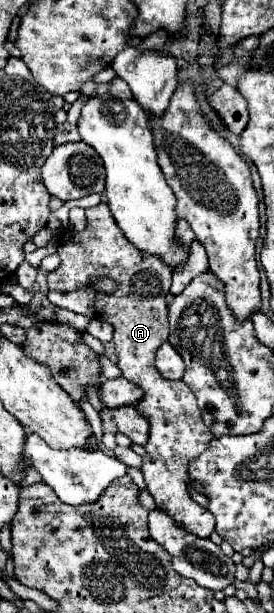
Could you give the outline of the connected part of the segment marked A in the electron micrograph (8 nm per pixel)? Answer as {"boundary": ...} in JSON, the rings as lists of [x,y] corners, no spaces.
{"boundary":[[[97,204],[85,208],[87,226],[83,232],[67,230],[59,238],[59,258],[61,264],[57,270],[47,274],[49,290],[73,292],[91,288],[95,278],[111,278],[117,282],[117,292],[113,296],[101,296],[95,292],[95,318],[109,322],[115,328],[113,342],[117,350],[117,366],[123,376],[137,384],[145,396],[137,404],[137,412],[149,422],[149,440],[145,444],[141,472],[149,494],[155,498],[157,508],[169,512],[177,524],[187,532],[197,534],[199,538],[209,538],[215,530],[213,514],[207,508],[201,508],[187,490],[189,480],[189,462],[195,460],[207,446],[213,434],[201,420],[195,396],[189,386],[183,382],[165,380],[155,368],[157,348],[167,342],[169,324],[167,324],[167,294],[171,286],[171,270],[165,268],[165,262],[159,256],[141,252],[117,228],[113,214],[107,204]]]}

